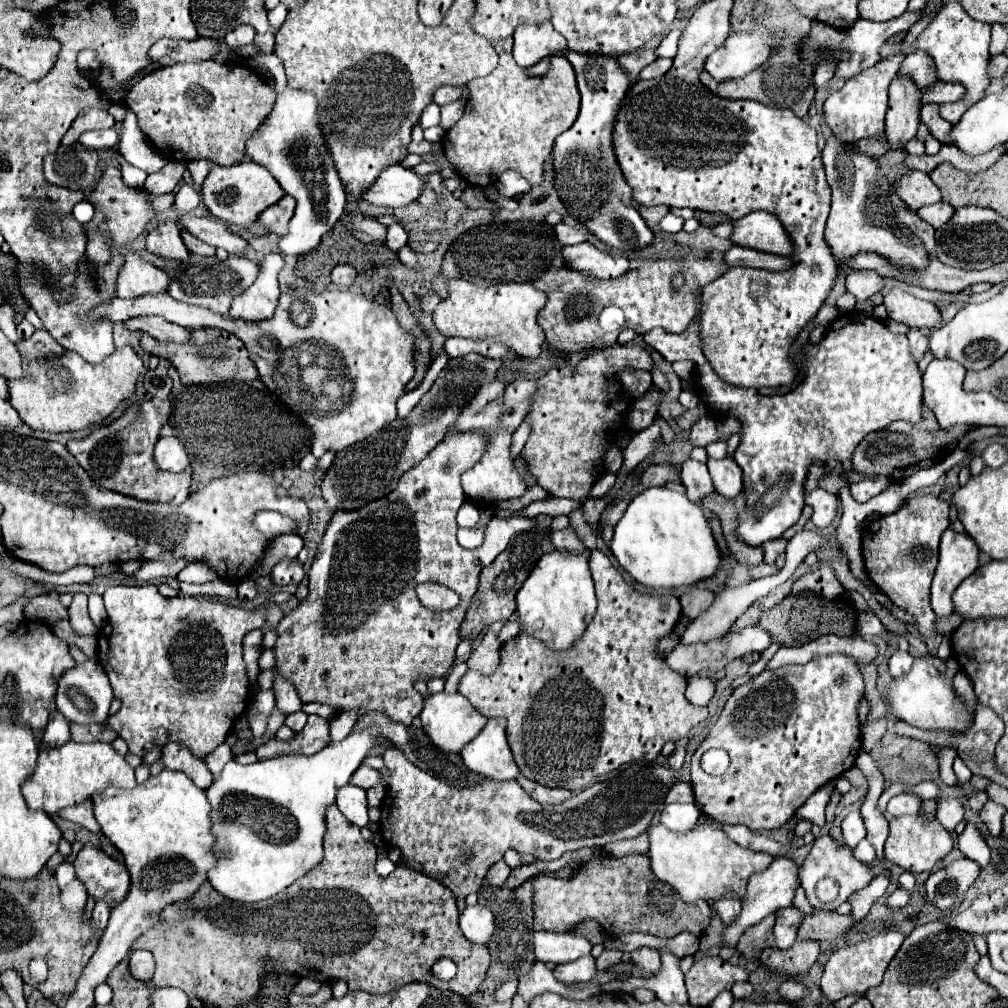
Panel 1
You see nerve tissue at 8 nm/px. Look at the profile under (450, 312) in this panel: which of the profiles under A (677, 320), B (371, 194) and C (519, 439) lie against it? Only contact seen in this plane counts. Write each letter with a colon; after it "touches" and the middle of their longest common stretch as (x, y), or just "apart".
A: touches (540, 310)
B: apart
C: apart

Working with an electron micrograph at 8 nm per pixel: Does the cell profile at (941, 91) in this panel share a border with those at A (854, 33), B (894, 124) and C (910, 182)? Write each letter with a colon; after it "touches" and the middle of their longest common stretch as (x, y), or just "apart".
A: apart
B: touches (920, 99)
C: apart

